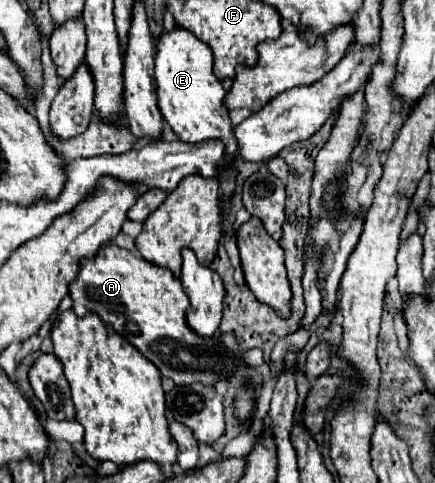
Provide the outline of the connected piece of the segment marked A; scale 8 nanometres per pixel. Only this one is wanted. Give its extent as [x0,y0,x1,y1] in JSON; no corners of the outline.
[69,243,239,385]

